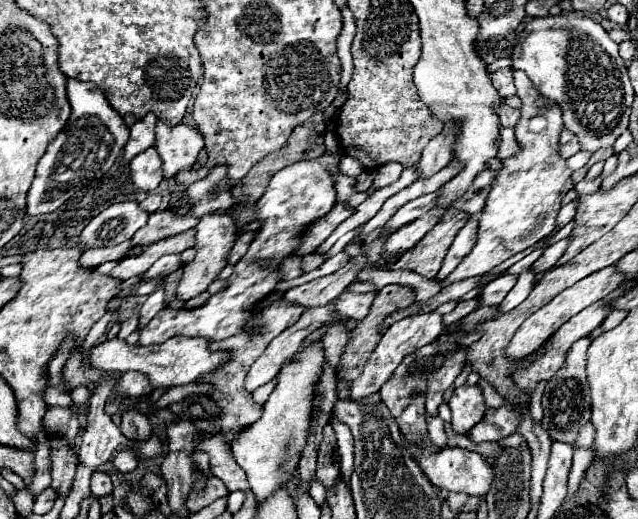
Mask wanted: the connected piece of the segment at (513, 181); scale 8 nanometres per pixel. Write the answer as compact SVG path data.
M513 71L513 79L517 95L523 101L521 119L515 125L515 137L521 145L521 151L509 159L503 159L503 169L497 171L495 185L479 217L477 243L471 253L453 269L453 273L439 281L441 287L485 275L505 259L551 235L555 231L555 219L561 209L561 201L565 193L573 189L571 169L567 169L565 159L557 155L559 133L563 131L561 109L553 101L541 97L523 71Z

